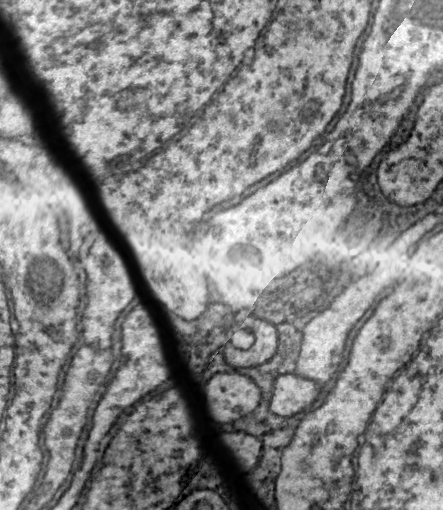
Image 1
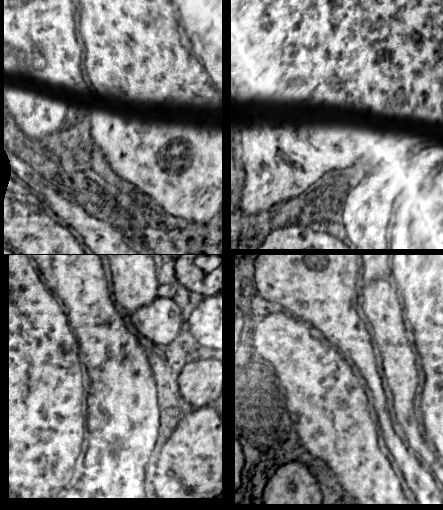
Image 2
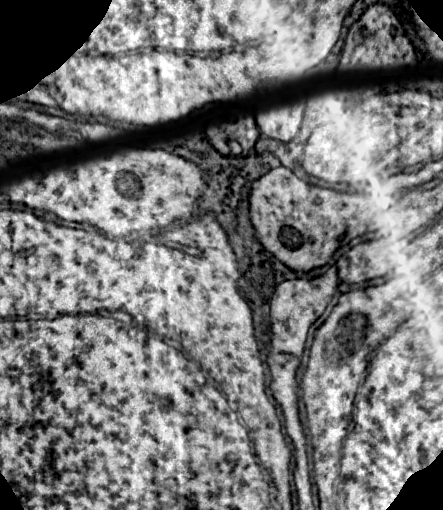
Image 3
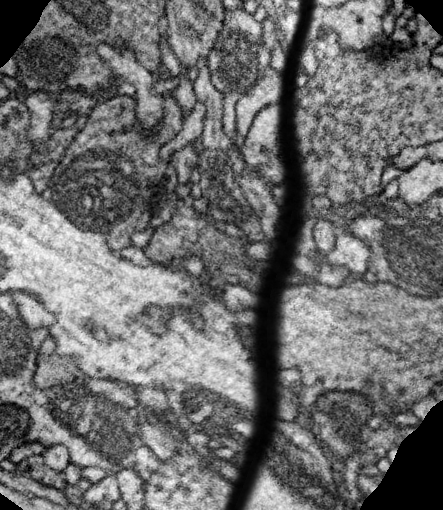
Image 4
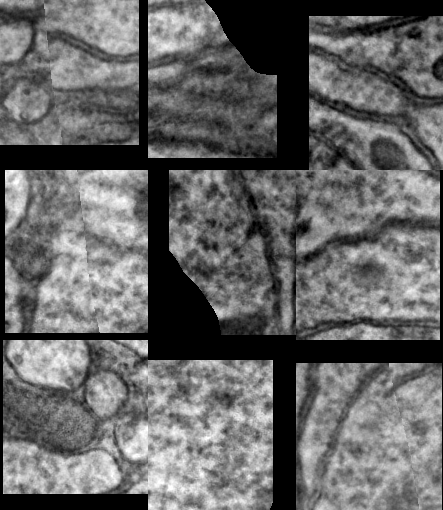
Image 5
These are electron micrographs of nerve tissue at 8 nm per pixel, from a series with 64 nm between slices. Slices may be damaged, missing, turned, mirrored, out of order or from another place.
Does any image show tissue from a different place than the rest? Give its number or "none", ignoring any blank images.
4

